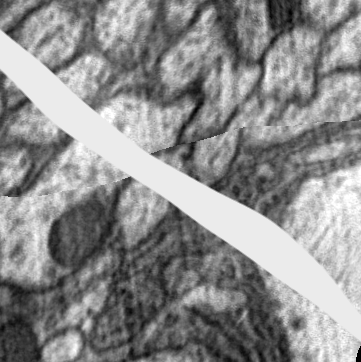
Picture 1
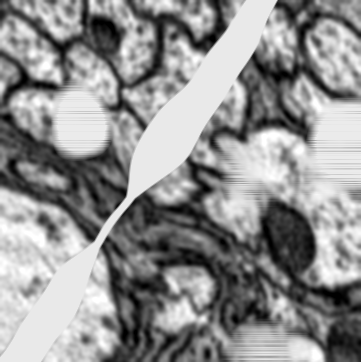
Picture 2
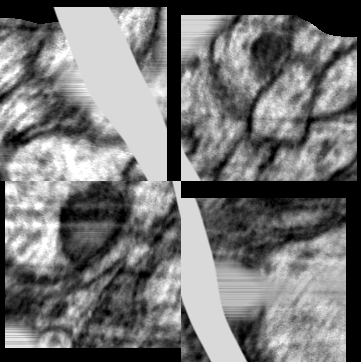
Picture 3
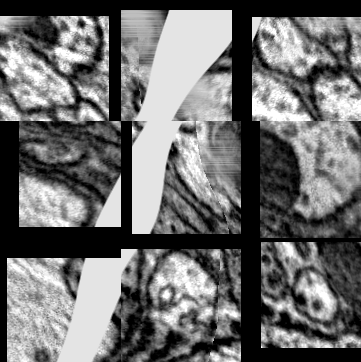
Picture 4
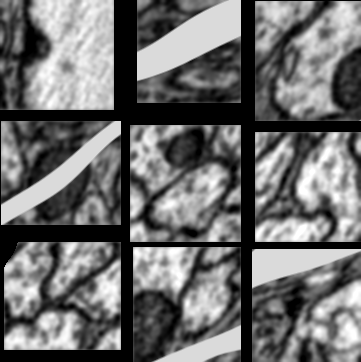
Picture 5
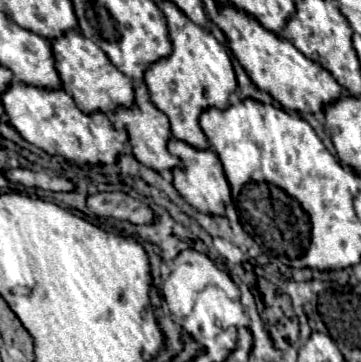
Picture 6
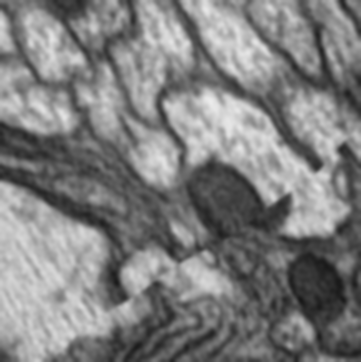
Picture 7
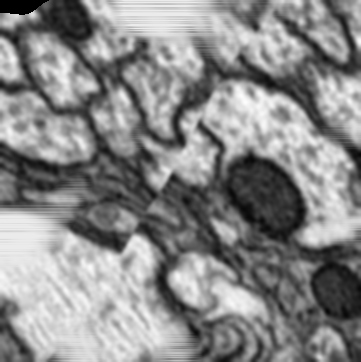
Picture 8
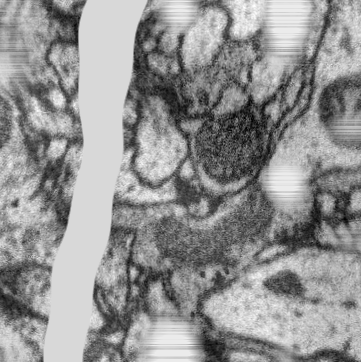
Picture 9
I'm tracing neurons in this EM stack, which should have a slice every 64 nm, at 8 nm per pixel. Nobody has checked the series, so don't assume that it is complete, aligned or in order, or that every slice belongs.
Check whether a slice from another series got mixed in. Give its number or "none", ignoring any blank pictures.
9

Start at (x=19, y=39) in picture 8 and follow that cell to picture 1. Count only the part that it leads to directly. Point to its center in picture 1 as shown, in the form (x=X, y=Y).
(x=289, y=70)

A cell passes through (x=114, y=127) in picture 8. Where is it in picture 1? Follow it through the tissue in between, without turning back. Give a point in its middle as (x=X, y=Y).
(x=214, y=145)

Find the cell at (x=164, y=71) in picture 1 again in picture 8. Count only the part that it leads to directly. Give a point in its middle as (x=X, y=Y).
(x=169, y=66)

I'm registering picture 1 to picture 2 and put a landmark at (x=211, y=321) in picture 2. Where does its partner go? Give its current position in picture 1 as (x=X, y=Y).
(x=165, y=308)

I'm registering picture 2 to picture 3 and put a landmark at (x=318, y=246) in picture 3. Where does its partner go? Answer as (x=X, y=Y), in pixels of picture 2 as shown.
(x=29, y=209)

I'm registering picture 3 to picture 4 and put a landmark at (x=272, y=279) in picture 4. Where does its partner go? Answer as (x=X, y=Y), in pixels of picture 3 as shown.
(x=92, y=341)

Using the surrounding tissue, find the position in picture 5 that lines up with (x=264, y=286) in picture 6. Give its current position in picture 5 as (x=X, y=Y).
(x=279, y=300)

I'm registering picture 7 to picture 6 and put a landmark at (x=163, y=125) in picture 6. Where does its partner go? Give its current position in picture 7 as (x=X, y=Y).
(x=125, y=108)

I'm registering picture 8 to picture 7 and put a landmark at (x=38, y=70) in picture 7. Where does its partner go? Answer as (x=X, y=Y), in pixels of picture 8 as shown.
(x=54, y=101)

